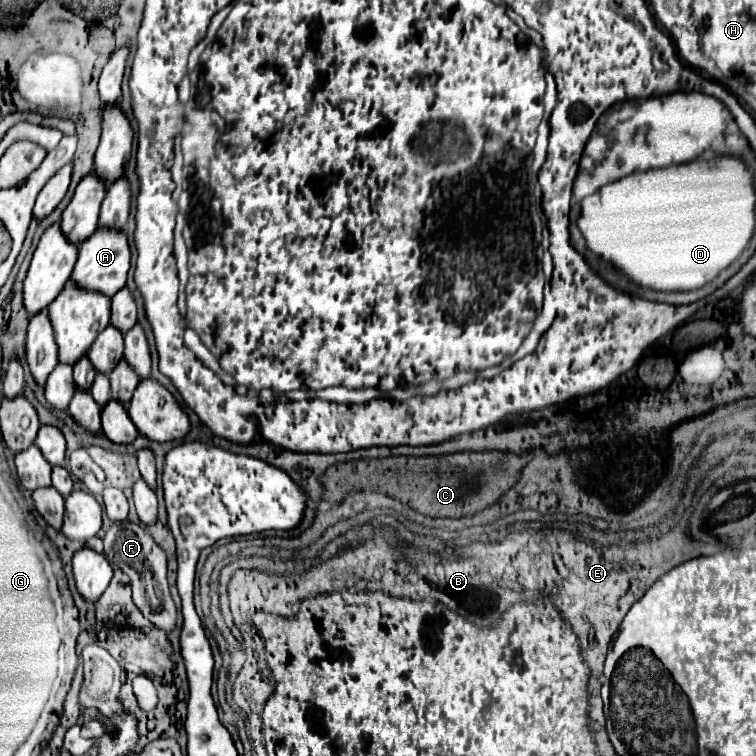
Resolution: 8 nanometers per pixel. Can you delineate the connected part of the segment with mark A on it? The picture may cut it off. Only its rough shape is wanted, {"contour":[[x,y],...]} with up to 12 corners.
{"contour":[[97,228],[69,280],[111,298],[125,286],[125,232]]}

